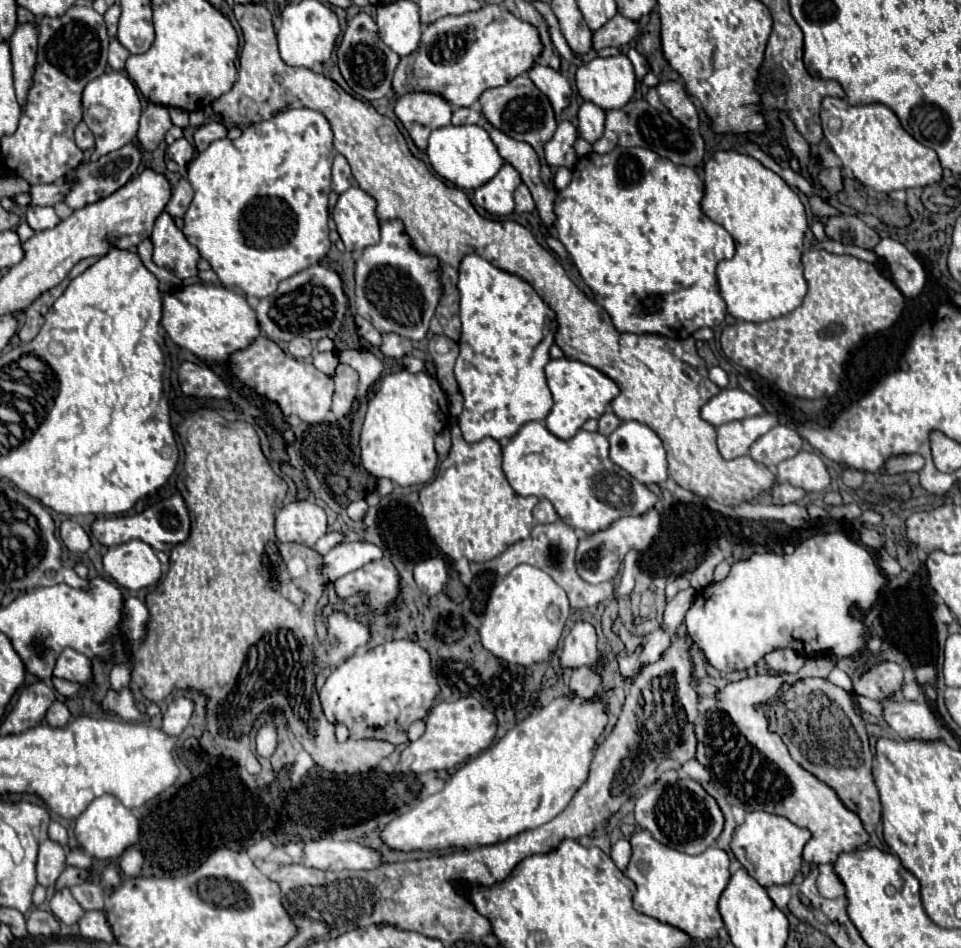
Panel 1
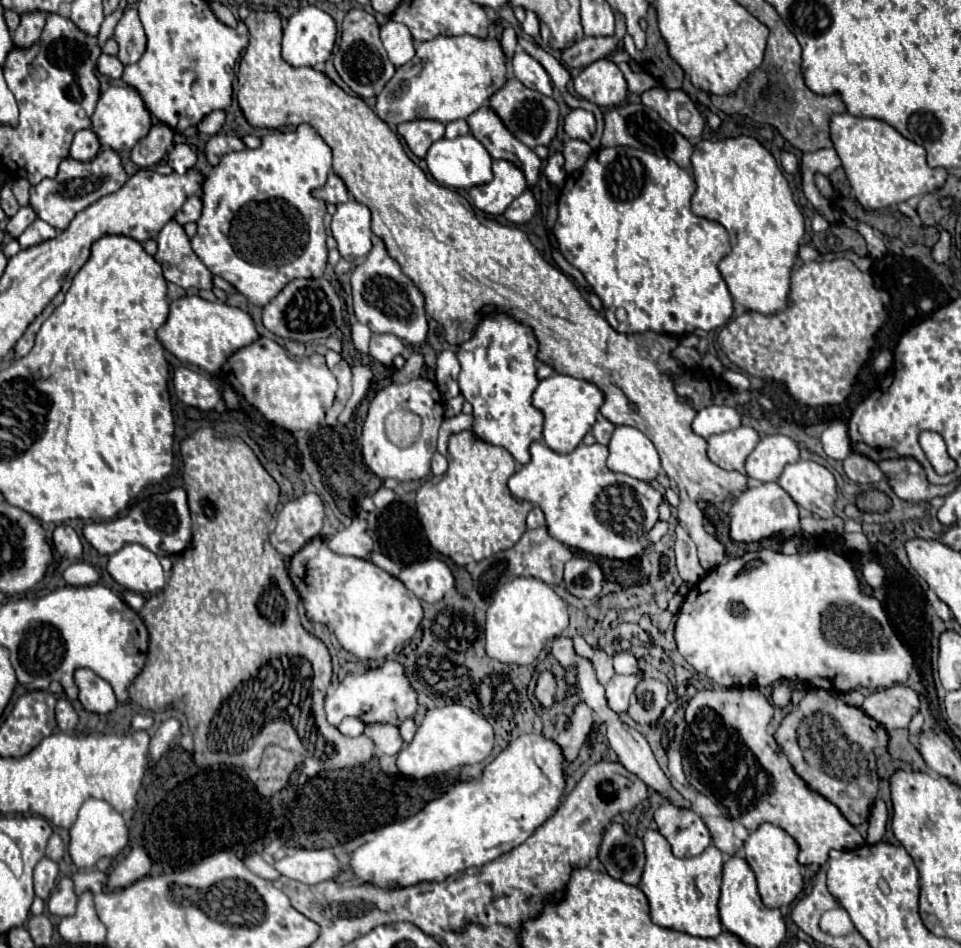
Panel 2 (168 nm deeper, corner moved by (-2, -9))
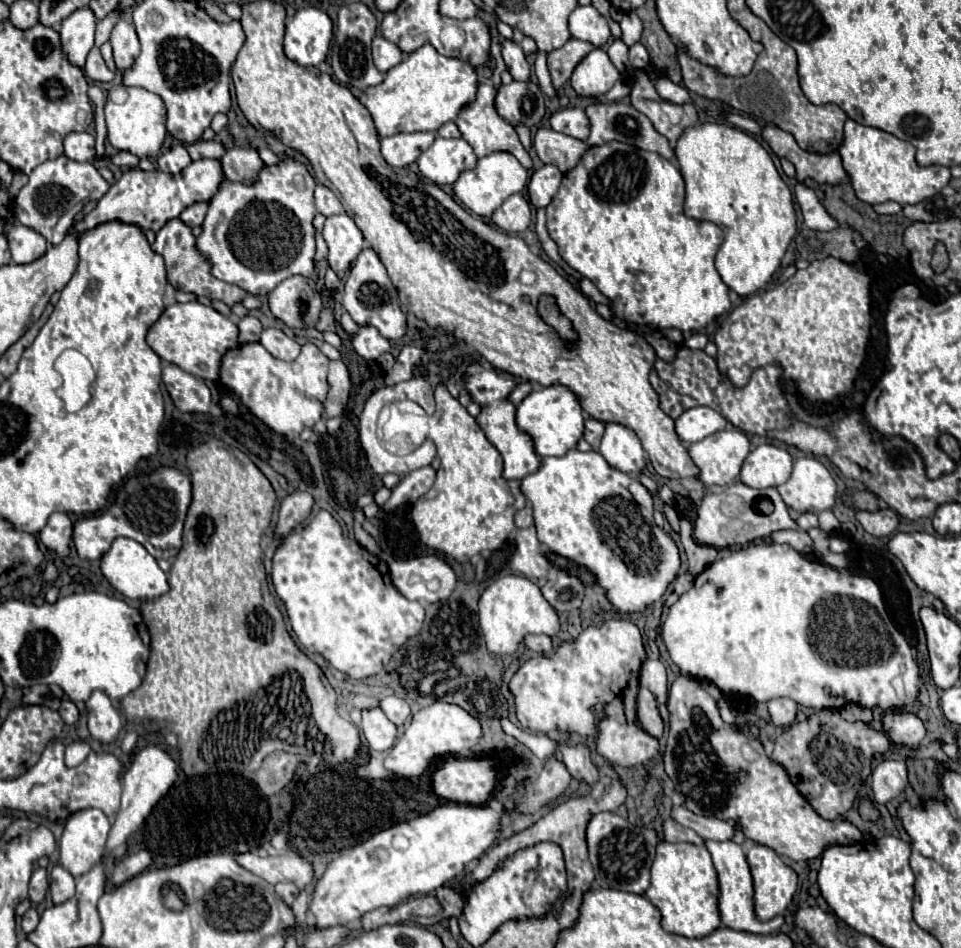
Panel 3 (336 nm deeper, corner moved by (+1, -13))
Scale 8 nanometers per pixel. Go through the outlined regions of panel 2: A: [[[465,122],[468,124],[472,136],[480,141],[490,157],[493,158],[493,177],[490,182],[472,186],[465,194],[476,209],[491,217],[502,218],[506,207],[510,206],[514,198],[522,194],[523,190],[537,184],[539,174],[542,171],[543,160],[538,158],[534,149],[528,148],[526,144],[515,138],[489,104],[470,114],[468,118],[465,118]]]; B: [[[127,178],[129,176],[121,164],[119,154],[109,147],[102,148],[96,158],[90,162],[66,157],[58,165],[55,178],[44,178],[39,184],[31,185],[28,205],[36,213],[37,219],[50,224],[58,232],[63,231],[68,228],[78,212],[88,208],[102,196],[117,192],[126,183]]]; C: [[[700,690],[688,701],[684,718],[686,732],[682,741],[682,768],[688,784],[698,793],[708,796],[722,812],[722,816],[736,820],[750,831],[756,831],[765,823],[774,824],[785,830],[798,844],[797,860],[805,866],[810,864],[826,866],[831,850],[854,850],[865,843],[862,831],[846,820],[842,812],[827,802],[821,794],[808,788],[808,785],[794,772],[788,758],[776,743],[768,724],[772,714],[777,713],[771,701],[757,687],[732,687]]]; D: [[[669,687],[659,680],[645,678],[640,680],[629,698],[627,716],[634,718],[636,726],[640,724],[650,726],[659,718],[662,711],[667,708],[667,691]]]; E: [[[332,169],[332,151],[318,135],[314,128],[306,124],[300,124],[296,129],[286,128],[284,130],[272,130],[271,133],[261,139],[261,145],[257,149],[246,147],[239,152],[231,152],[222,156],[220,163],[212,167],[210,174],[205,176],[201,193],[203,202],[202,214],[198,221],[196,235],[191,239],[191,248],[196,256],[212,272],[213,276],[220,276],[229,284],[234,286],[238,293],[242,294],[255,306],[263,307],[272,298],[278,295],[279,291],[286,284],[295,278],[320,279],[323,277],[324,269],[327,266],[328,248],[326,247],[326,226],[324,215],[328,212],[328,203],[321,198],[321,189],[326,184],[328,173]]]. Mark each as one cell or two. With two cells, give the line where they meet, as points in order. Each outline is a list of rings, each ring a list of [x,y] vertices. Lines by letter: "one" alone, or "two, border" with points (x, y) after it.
A: two, border (493, 160), (503, 158), (515, 163), (525, 175), (525, 180), (529, 187)
B: one
C: one
D: one
E: one

